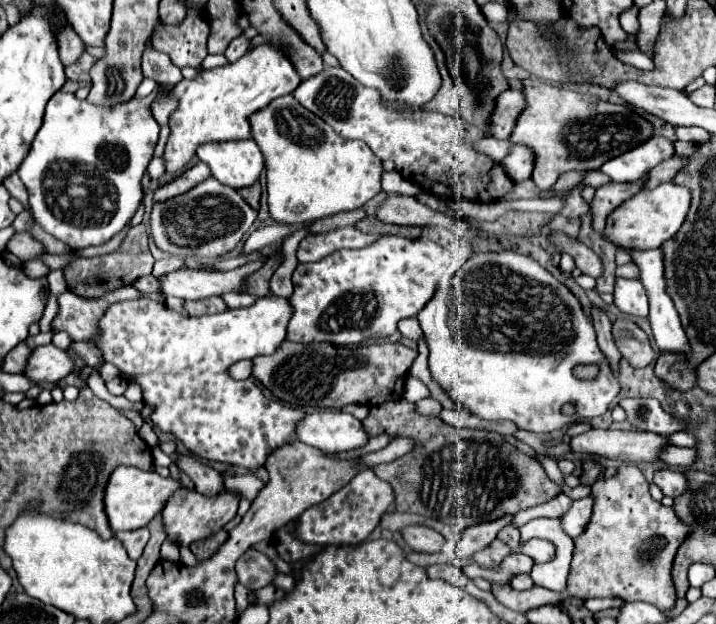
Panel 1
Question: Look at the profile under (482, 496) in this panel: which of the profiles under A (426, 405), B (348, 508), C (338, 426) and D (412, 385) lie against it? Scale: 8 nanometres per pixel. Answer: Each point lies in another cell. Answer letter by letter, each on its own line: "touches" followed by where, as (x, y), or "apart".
A: touches (422, 413)
B: touches (386, 482)
C: touches (365, 429)
D: touches (408, 399)

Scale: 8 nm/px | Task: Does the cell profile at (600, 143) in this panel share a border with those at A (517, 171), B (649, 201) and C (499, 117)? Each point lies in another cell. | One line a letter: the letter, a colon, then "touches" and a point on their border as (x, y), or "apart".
A: touches (532, 154)
B: apart
C: touches (518, 113)

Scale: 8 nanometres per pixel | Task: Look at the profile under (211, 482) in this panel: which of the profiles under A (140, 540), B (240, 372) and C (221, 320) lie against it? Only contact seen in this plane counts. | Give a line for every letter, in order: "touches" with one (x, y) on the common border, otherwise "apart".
A: apart
B: apart
C: touches (196, 458)

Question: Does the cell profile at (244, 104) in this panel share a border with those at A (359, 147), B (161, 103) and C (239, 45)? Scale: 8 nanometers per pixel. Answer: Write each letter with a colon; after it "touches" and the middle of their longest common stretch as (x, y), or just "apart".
A: touches (261, 108)
B: touches (175, 108)
C: touches (240, 57)

